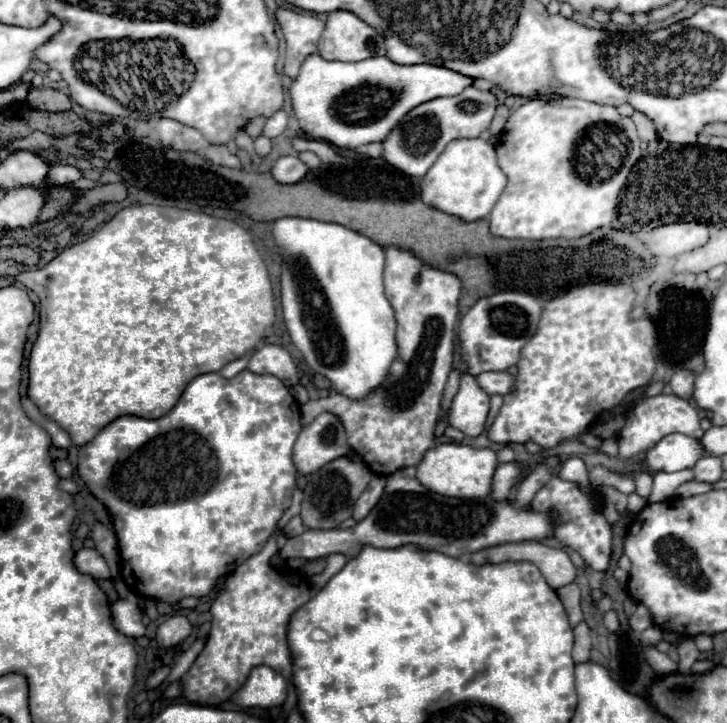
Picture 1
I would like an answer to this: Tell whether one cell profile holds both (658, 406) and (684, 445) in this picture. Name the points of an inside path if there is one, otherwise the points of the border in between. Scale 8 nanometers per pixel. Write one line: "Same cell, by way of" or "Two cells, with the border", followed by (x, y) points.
Two cells, with the border (640, 459), (643, 455), (646, 455), (650, 448), (655, 447), (668, 434), (685, 434), (686, 436), (698, 439)

